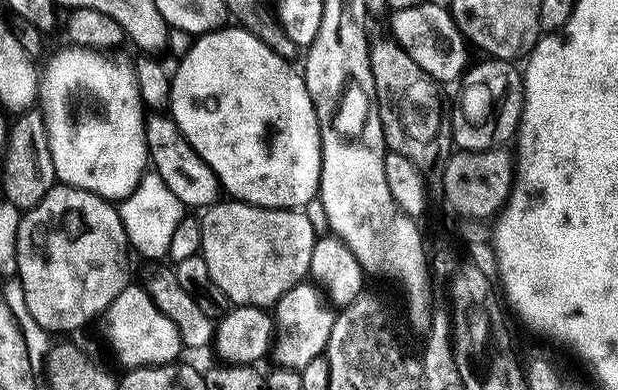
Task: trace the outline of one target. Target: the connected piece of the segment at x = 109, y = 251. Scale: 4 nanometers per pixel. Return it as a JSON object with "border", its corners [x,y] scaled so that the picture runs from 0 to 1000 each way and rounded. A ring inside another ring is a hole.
{"border":[[[89,472],[61,528],[34,551],[26,615],[26,708],[39,728],[52,821],[68,846],[89,851],[120,846],[150,805],[163,808],[207,728],[204,651],[197,567],[173,510],[146,487]]]}

